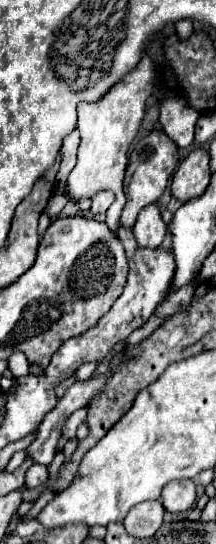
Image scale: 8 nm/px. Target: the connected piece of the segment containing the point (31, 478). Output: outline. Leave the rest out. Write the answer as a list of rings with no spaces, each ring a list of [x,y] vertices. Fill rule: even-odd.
[[[34,464],[28,468],[26,472],[26,488],[36,488],[40,484],[44,484],[48,480],[48,468],[46,466],[40,466],[40,464]]]

